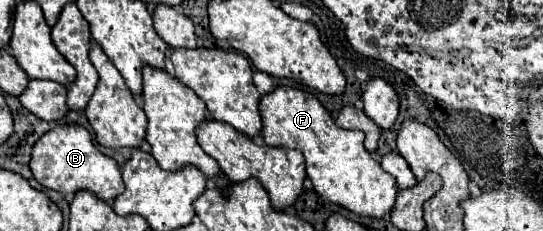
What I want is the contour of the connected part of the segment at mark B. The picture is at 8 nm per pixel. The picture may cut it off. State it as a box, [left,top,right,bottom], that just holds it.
[30,125,124,201]

